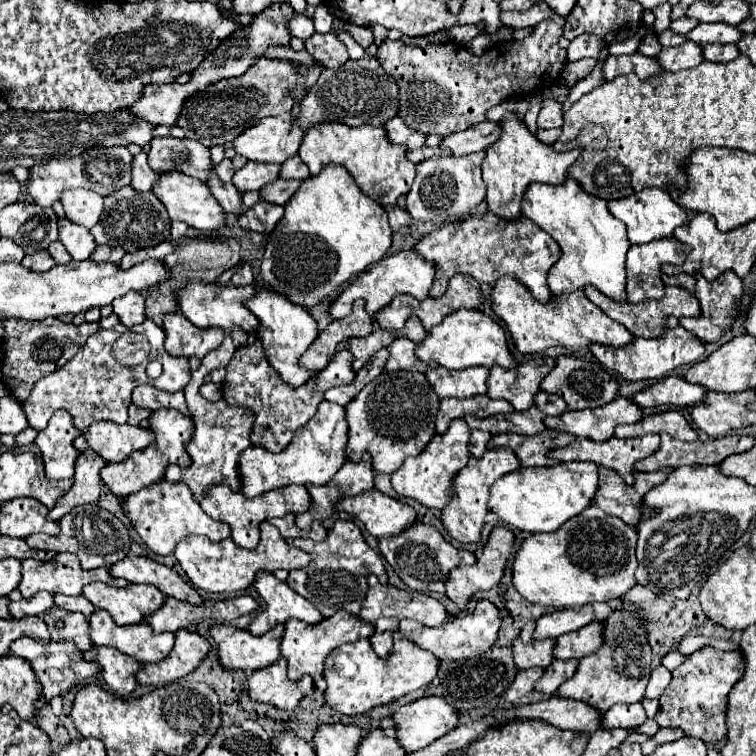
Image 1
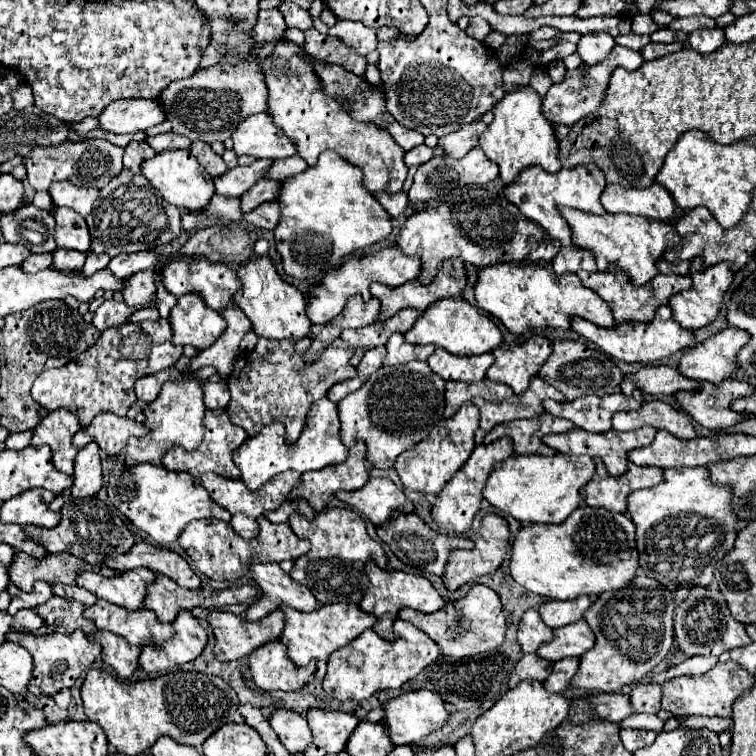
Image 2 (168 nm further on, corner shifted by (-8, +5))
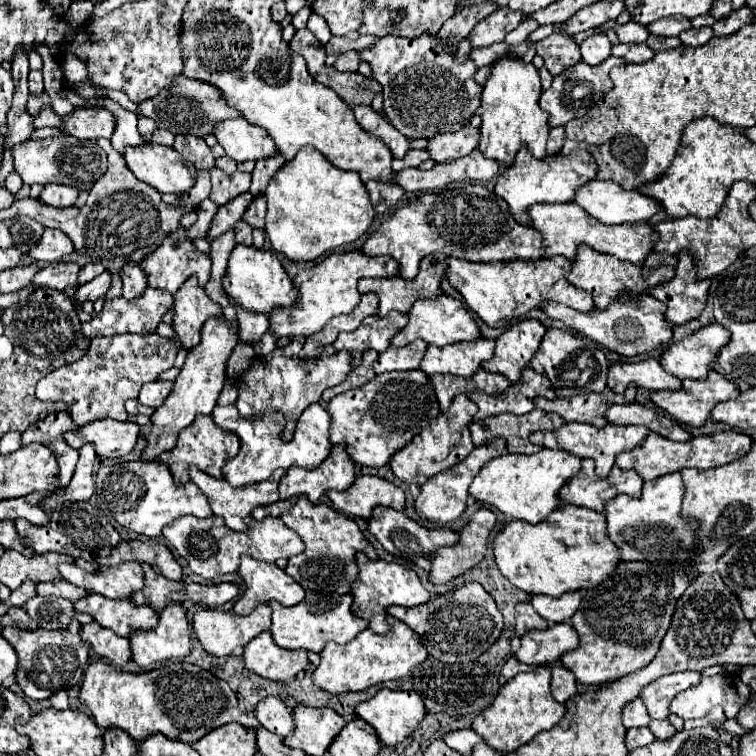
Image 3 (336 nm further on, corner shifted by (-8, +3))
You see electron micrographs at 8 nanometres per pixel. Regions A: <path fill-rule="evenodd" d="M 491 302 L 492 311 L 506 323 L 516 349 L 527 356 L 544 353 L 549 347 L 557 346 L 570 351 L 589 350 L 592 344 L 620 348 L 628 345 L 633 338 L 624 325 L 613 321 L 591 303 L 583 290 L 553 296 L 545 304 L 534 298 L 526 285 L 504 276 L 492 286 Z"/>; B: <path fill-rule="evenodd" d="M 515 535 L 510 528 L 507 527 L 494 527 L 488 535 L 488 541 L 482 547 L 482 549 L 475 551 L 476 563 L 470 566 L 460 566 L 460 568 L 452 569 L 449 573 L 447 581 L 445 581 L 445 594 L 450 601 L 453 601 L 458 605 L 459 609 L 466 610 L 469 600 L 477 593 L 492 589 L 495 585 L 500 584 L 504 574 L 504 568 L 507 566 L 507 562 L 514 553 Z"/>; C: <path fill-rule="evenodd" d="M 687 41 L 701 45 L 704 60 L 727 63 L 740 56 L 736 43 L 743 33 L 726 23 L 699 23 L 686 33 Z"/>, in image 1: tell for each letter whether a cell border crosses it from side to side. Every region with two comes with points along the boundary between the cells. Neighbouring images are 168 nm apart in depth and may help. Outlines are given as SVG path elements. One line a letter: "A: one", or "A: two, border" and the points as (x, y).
A: one
B: one
C: two, border (735, 44), (707, 43), (701, 45)

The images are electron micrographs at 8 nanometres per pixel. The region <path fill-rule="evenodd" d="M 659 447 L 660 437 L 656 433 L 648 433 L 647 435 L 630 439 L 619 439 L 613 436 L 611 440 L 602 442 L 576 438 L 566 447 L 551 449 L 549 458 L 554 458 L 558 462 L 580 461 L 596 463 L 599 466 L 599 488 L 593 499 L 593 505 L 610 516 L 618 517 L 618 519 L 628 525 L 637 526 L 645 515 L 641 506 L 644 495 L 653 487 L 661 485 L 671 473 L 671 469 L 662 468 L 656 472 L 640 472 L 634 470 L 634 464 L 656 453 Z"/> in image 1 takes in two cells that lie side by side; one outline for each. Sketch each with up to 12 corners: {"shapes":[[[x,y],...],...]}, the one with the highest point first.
{"shapes":[[[656,433],[551,449],[558,462],[596,463],[635,484],[634,464],[656,453]],[[599,466],[593,505],[628,525],[645,515],[644,495],[671,469],[635,471],[628,485]]]}

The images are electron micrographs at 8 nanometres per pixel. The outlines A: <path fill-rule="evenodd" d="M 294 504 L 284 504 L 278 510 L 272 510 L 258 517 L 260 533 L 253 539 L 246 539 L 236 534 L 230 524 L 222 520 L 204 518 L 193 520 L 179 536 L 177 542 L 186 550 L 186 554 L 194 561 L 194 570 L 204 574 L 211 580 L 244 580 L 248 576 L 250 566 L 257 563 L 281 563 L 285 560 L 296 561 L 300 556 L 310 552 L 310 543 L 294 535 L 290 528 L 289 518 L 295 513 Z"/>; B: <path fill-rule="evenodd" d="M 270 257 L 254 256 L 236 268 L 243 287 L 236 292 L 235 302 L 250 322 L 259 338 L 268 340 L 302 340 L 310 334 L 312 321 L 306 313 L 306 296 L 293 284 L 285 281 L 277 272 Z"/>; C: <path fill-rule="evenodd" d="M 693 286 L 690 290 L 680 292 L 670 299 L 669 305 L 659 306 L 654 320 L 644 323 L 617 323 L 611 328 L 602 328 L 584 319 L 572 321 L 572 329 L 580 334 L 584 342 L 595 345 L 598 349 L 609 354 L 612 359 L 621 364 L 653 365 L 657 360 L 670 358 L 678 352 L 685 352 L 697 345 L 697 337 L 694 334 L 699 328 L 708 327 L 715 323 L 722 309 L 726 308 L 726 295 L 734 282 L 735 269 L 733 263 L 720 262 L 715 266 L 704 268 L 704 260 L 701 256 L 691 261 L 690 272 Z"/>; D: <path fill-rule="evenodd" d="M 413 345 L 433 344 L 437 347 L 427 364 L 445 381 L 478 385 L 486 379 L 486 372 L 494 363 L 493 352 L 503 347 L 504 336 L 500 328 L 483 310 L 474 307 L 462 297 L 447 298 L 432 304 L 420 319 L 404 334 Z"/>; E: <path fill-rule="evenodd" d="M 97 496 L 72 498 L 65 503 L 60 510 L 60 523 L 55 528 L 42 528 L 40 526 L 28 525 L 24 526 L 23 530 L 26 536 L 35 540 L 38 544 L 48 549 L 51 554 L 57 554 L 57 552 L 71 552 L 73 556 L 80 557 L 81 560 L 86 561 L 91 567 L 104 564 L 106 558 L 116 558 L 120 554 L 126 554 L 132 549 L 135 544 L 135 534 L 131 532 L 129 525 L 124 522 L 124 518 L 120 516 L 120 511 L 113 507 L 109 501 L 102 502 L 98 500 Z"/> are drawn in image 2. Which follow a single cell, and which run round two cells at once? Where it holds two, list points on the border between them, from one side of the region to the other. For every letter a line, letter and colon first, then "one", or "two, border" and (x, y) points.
A: two, border (262, 515), (269, 521), (288, 523)
B: one
C: two, border (669, 305), (672, 316), (683, 327), (693, 331)
D: two, border (437, 348), (442, 347), (452, 354), (467, 355), (469, 357), (487, 352), (492, 353)
E: one

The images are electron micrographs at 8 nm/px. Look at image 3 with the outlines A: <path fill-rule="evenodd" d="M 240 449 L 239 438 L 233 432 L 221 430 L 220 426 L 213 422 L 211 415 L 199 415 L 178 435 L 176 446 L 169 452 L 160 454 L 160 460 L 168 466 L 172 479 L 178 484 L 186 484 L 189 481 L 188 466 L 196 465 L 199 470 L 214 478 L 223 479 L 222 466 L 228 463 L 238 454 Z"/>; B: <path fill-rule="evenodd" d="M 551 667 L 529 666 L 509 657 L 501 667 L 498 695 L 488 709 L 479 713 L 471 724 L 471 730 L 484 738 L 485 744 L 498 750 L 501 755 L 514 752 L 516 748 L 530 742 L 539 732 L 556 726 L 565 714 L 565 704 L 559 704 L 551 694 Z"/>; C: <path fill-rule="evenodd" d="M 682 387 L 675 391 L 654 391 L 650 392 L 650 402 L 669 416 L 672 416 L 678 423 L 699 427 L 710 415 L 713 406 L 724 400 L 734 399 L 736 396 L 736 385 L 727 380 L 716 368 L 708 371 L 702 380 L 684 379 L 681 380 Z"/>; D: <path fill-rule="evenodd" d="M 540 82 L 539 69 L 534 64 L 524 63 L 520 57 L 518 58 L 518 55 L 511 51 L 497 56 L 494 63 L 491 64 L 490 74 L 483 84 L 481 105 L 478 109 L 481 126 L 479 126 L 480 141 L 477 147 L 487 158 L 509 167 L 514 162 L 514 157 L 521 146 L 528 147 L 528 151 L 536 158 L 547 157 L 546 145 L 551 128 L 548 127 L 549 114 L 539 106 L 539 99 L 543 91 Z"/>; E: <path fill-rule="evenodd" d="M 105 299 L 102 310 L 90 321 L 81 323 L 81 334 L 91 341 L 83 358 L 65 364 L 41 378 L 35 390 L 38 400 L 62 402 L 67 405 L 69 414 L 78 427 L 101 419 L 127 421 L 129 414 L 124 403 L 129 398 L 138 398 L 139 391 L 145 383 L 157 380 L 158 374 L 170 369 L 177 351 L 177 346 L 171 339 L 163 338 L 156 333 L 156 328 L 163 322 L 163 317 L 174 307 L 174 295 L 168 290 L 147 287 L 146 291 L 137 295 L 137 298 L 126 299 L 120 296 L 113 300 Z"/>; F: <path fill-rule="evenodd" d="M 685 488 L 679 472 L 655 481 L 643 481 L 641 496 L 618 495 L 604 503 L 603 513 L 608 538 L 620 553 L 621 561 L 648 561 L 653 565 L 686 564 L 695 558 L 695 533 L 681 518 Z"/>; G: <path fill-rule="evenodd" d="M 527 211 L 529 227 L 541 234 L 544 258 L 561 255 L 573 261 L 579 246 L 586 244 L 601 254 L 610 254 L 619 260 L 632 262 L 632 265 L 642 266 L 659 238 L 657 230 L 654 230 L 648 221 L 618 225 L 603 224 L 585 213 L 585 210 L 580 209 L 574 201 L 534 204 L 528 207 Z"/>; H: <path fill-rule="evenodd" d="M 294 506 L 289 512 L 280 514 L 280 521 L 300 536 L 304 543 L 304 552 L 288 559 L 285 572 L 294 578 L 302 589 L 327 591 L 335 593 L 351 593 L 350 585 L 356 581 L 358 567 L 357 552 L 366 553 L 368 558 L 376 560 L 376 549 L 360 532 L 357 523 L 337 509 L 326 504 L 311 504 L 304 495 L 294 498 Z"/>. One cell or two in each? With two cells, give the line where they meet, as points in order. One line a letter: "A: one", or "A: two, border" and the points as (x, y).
A: one
B: two, border (534, 669), (519, 671), (501, 685)
C: one
D: one
E: two, border (155, 333), (124, 333), (97, 336), (91, 341)
F: one
G: one
H: one

